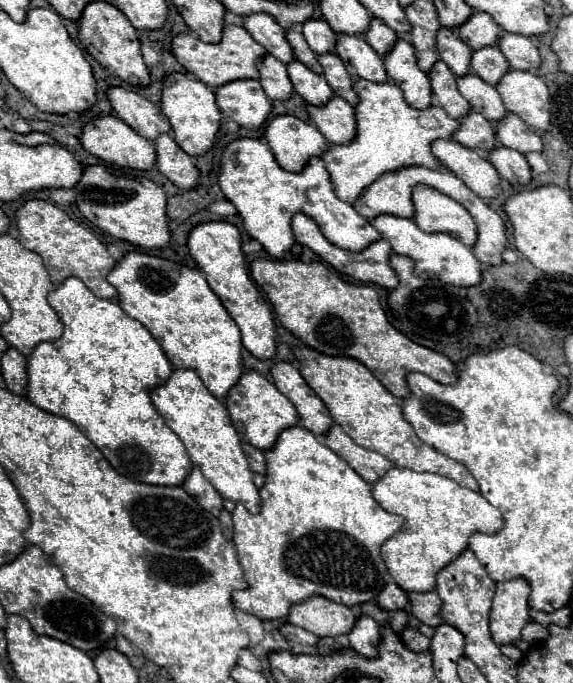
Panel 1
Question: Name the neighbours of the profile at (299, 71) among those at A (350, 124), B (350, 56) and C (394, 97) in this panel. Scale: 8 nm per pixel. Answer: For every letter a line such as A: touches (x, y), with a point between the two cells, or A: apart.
A: touches (320, 105)
B: apart
C: apart

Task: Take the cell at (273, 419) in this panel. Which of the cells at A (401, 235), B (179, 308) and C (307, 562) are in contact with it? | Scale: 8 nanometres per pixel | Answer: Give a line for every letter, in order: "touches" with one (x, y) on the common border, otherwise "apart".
A: apart
B: touches (233, 386)
C: touches (278, 436)

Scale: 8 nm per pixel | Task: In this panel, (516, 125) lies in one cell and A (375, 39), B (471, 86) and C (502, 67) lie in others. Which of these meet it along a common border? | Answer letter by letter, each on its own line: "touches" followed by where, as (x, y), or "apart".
A: apart
B: touches (502, 118)
C: apart

